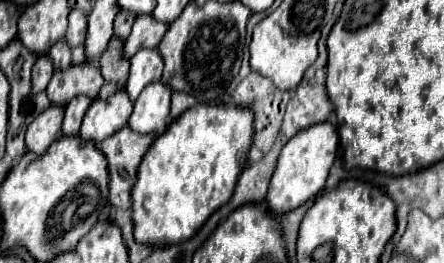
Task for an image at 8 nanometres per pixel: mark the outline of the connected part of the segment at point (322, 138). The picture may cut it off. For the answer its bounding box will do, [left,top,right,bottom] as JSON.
[266,121,338,215]

